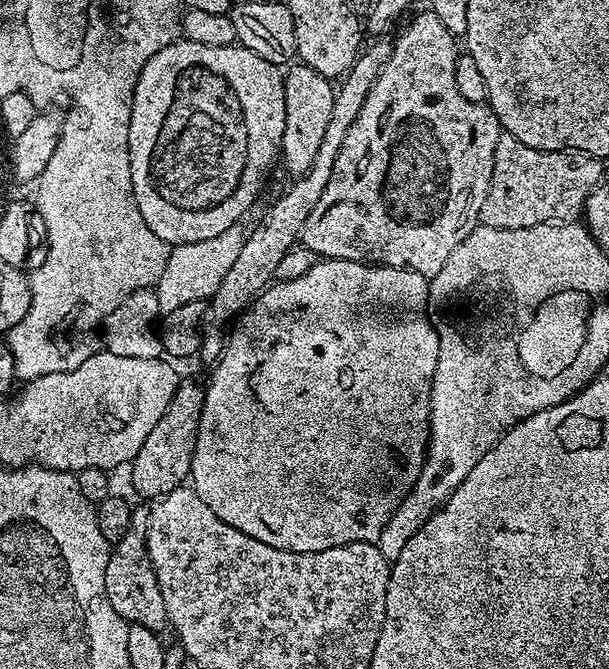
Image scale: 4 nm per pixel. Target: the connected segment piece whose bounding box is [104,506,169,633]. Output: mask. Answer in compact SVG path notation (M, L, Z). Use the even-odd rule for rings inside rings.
M133 507L132 521L126 534L122 534L122 538L111 545L104 571L104 593L110 606L114 606L123 620L163 633L169 623L166 602L162 602L162 590L148 553L148 513L147 507Z

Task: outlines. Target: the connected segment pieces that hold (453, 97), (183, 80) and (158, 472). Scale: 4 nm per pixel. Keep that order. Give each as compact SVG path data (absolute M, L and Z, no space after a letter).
M423 10L400 32L400 37L392 40L392 53L382 66L374 86L370 86L370 94L366 94L366 102L362 102L362 110L358 110L358 118L350 126L346 138L342 142L342 150L338 150L338 158L334 162L334 174L330 174L330 182L326 182L326 190L322 190L322 198L310 210L310 218L306 218L302 233L303 247L315 252L317 257L329 260L362 260L378 264L388 264L391 268L409 268L426 277L433 277L442 270L446 258L454 254L454 246L463 242L480 224L482 202L486 202L486 190L490 190L490 178L494 174L494 150L498 146L498 138L502 129L498 118L492 113L487 103L469 102L458 94L458 82L454 82L454 66L458 55L457 37L446 30L441 19L431 10Z
M177 38L165 48L158 50L149 58L146 66L142 66L142 74L134 86L134 98L130 110L130 178L132 193L136 199L138 210L146 224L158 238L168 245L202 242L203 239L213 238L234 224L241 223L244 215L256 204L264 183L268 180L268 171L272 163L281 155L282 134L286 130L286 90L284 89L284 72L277 65L266 62L258 54L248 48L236 44L226 46L208 46L202 42Z
M181 379L170 398L162 418L154 425L142 448L130 463L132 488L140 496L159 498L165 492L181 487L191 477L194 450L198 442L198 426L202 418L205 385L196 380Z

